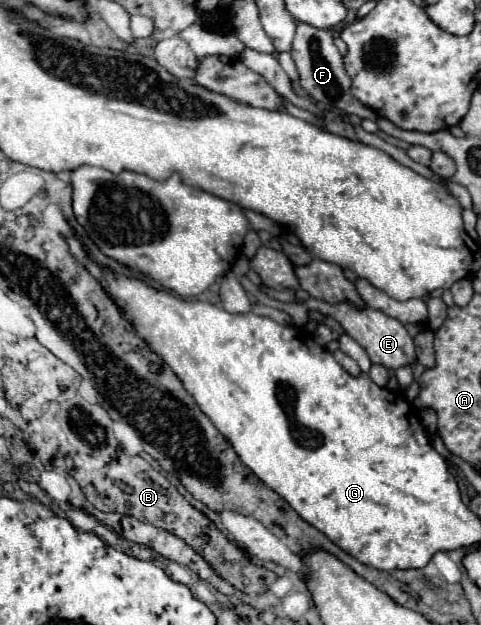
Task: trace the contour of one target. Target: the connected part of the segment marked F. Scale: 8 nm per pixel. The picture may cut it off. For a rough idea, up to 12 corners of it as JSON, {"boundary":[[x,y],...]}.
{"boundary":[[297,23],[291,57],[319,103],[377,121],[349,91],[327,29]]}

